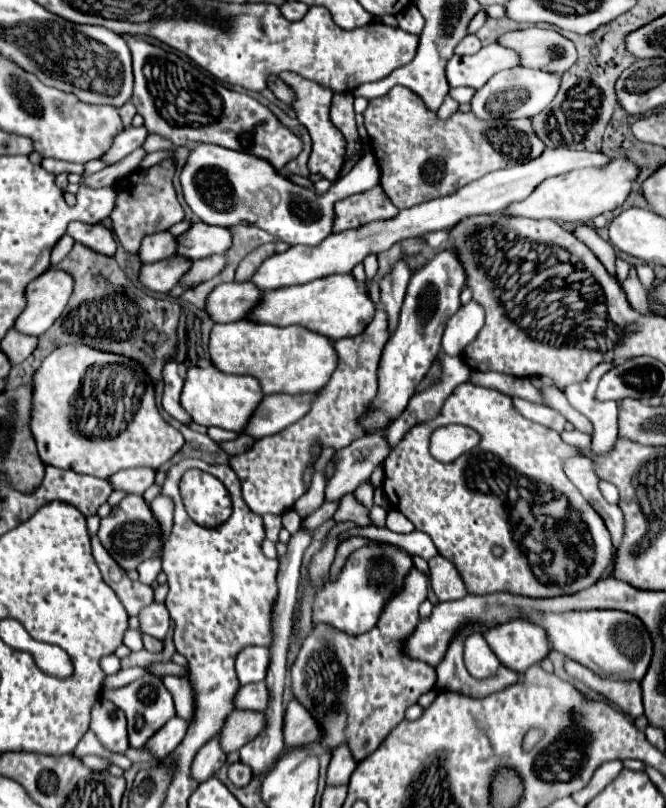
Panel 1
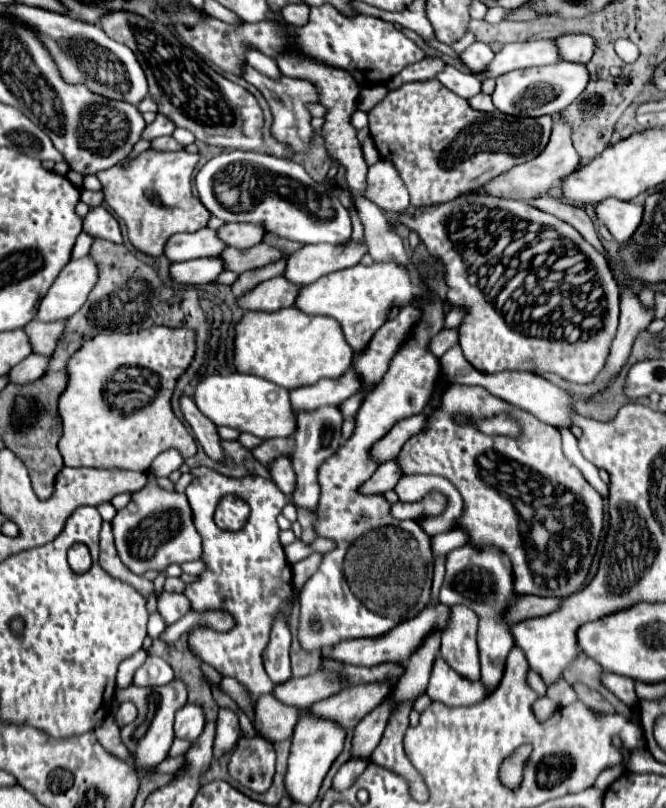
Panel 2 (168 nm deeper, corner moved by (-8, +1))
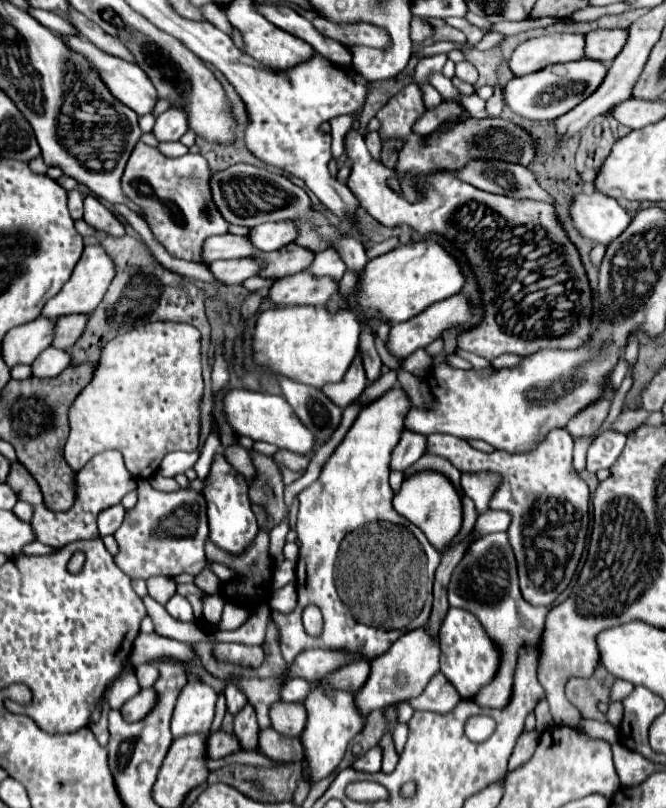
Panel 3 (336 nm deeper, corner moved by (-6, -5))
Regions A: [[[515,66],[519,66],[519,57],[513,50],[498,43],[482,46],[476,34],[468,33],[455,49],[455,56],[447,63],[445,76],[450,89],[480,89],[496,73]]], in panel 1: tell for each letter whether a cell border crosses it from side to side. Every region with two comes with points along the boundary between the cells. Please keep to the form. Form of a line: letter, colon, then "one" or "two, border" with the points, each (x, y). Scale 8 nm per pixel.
A: two, border (482, 46), (475, 53), (455, 55)

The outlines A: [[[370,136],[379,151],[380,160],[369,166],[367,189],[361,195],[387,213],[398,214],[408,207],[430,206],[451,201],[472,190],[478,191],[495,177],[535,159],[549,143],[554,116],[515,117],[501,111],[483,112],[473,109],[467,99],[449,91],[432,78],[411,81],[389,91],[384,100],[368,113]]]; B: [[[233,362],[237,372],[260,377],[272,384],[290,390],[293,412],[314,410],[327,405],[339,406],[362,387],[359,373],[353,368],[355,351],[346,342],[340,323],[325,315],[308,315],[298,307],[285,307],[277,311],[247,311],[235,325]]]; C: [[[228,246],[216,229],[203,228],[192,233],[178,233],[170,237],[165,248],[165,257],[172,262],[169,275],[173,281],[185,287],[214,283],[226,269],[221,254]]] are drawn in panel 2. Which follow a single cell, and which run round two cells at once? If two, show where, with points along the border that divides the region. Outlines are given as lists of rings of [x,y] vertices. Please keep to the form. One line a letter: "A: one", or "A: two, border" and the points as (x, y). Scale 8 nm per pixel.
A: two, border (381, 159), (389, 160), (395, 166), (407, 189), (408, 200), (411, 205)
B: two, border (352, 368), (348, 368), (336, 378), (320, 378), (313, 384), (290, 390)
C: two, border (220, 256), (204, 256), (172, 262)

